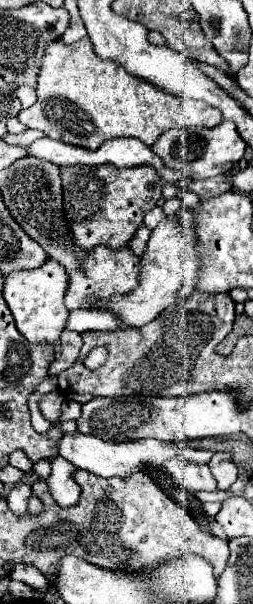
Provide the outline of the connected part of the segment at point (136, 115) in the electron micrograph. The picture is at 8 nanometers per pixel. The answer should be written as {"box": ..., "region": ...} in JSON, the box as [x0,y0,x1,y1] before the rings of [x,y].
{"box":[19,37,221,149],"region":[[[89,37],[71,45],[61,39],[45,47],[43,65],[37,77],[37,101],[21,111],[19,121],[29,129],[39,129],[47,137],[97,149],[103,141],[115,137],[137,137],[153,145],[157,137],[173,127],[215,127],[221,123],[221,111],[193,99],[179,99],[157,85],[135,77],[115,59],[101,59],[93,51]]]}

